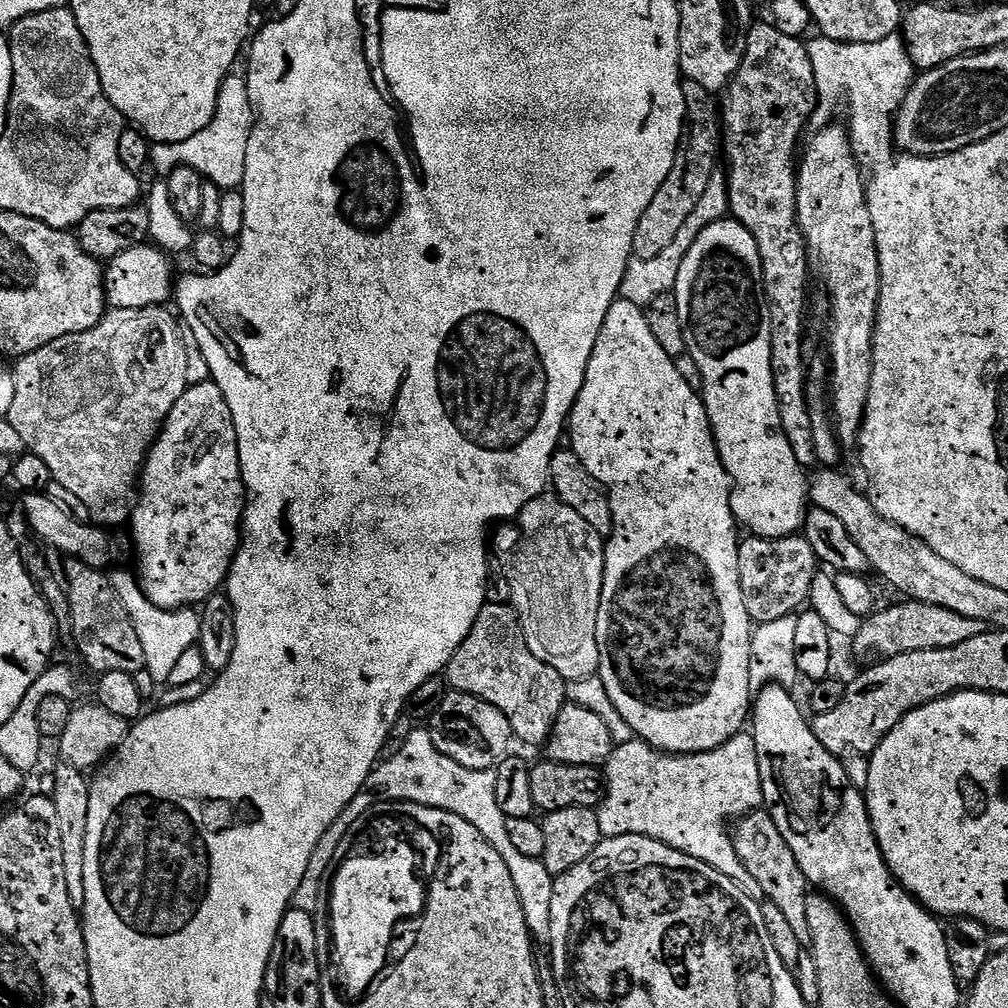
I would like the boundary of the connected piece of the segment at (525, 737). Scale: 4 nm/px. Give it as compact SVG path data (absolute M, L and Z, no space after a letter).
M485 603L470 634L450 658L446 680L455 691L468 692L502 710L502 714L506 714L510 722L513 737L524 744L547 745L548 735L552 733L552 727L566 703L566 682L558 674L558 670L554 670L554 666L546 666L542 658L534 658L534 654L530 654L530 646L521 629L520 618L516 615L515 608L506 604Z

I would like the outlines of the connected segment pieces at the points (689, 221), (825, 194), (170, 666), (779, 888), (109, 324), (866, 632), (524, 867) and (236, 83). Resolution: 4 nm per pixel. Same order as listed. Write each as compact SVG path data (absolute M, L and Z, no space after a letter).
M717 174L710 178L710 186L706 186L706 194L702 194L702 199L698 201L698 206L694 206L690 218L686 218L686 226L682 226L682 230L678 230L678 238L674 238L674 242L670 242L670 246L666 246L666 250L662 250L662 254L658 254L658 258L649 260L633 258L628 261L626 274L622 278L619 299L634 302L634 306L647 309L648 304L654 302L654 298L672 292L678 282L678 270L682 270L682 258L686 258L686 250L690 250L690 246L694 246L694 238L698 238L698 234L702 234L702 230L706 230L706 226L725 219L729 212L728 178L727 175Z
M837 122L829 123L827 126L819 129L820 133L813 138L803 149L802 155L798 160L798 171L796 173L796 197L798 198L798 206L796 207L796 222L800 225L800 232L804 236L804 243L808 250L811 263L820 272L828 275L828 300L832 303L832 313L828 316L828 360L830 365L830 415L834 425L836 436L841 445L855 445L860 438L860 427L864 421L864 411L866 410L866 402L870 396L870 374L872 373L872 339L874 338L874 326L876 325L876 311L878 310L878 298L880 297L880 263L878 262L878 246L876 245L876 235L874 234L874 222L870 218L870 210L868 209L868 194L866 191L865 177L860 177L860 164L858 153L852 147L852 134L847 127L844 128Z
M128 572L111 573L110 579L120 593L122 606L126 606L126 614L130 614L130 622L134 622L134 630L138 630L142 650L146 653L146 676L157 680L162 686L167 685L170 674L174 674L174 666L178 666L182 654L186 654L186 650L197 647L200 643L200 612L192 606L175 610L154 606L154 602L146 598L133 573L132 576Z
M757 810L741 816L731 829L732 845L742 866L762 886L765 897L790 921L794 934L798 934L801 946L811 945L810 925L806 922L806 898L810 894L808 879L802 874L802 866L798 866L798 858L790 846L786 846L786 838L782 838L782 830L774 826L774 818L767 810Z
M164 306L154 308L112 308L105 311L103 318L85 332L70 334L66 338L58 338L30 354L19 357L15 361L12 377L14 378L14 402L10 402L10 410L6 419L18 430L18 435L22 438L27 451L38 454L46 466L50 466L50 474L57 485L61 484L96 522L108 524L120 524L129 519L132 515L134 501L138 496L137 484L144 466L144 461L148 458L148 452L155 444L160 431L164 428L166 418L170 410L174 410L174 402L182 398L182 394L188 389L188 379L186 378L186 346L182 335L182 324L175 315L168 313L169 309Z
M907 598L899 602L901 604L892 604L889 608L881 607L863 621L854 638L858 655L887 658L918 650L946 650L961 642L970 642L970 638L978 638L978 634L986 630L986 625L978 618L954 614L954 610L946 610L946 606L930 606L926 602Z
M420 726L404 740L402 750L389 760L377 763L376 769L370 774L364 788L354 802L340 815L322 834L322 842L314 850L310 858L310 866L306 866L306 874L298 886L292 899L292 907L298 910L316 914L322 904L318 900L318 892L329 879L334 865L337 863L336 851L352 829L352 825L363 818L368 811L381 802L403 802L406 804L421 804L427 808L446 810L450 814L458 814L458 818L466 818L484 838L502 854L502 862L510 870L514 878L514 890L518 890L518 902L522 902L522 914L526 914L526 926L532 933L537 945L547 945L552 938L550 930L550 902L554 902L555 879L546 870L543 859L526 858L510 842L510 834L506 831L508 817L502 814L502 806L498 806L496 797L495 771L479 772L470 770L458 762L454 762L446 754L442 754L430 738L427 727Z
M229 74L218 90L218 102L214 116L194 138L186 138L186 142L177 144L156 144L152 149L151 167L157 168L161 174L167 174L173 168L190 166L198 170L205 181L215 184L221 190L239 189L244 183L246 174L246 158L248 149L254 144L254 113L250 102L248 81L243 75Z

